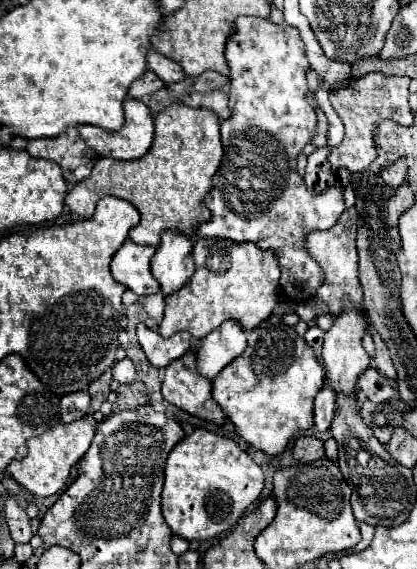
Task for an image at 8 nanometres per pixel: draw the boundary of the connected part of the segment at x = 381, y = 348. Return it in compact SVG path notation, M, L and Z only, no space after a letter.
M377 333L373 335L373 339L375 339L373 367L377 367L377 369L387 377L387 379L397 381L397 371L395 371L395 367L393 367L393 363L391 363L391 357L389 357L389 351L387 351L387 347L385 347L383 339L381 339Z

